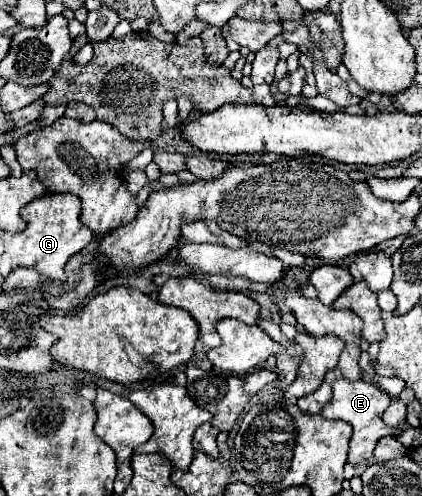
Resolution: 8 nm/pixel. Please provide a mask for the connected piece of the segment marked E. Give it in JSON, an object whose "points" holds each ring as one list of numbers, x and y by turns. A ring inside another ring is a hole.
{"points":[[341,378,333,384,333,398,323,408,321,416,333,418,333,420,345,420,353,426,353,436,351,436,351,446,349,446,349,462,351,464,363,464,363,462,371,460,373,448,379,442,379,438,393,434,393,428,387,428,387,424,381,418,389,404,391,404,389,394,371,382,365,382,365,380,351,382,347,378]]}

